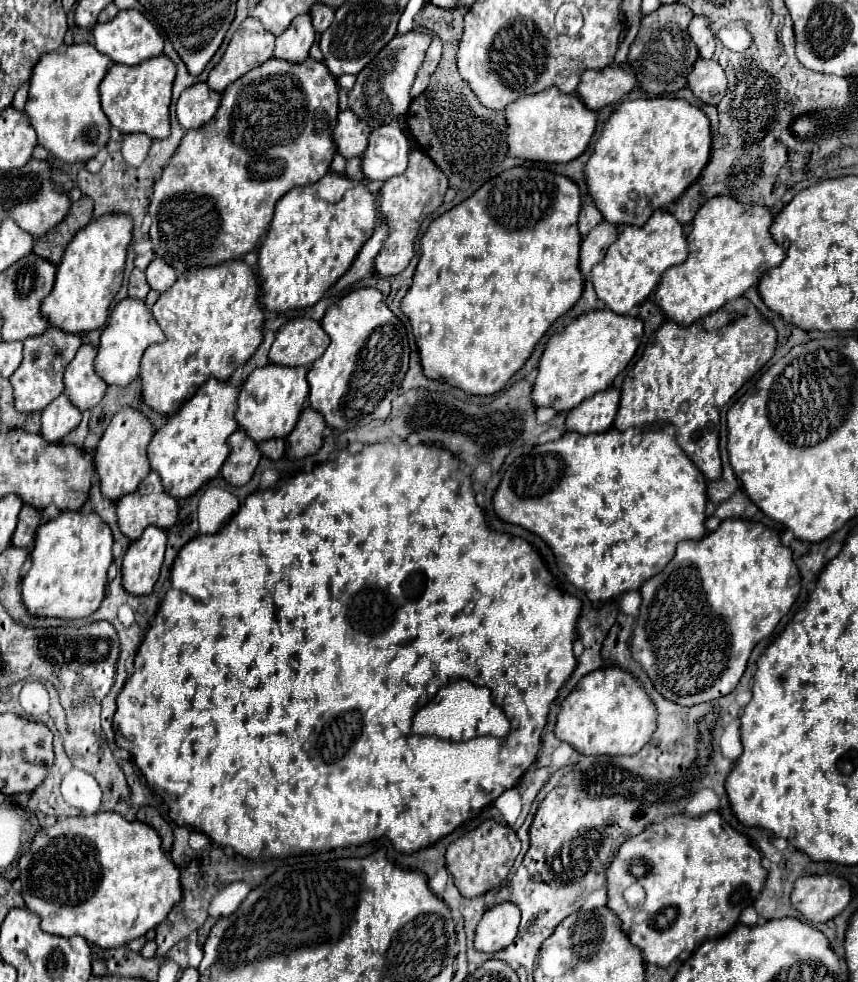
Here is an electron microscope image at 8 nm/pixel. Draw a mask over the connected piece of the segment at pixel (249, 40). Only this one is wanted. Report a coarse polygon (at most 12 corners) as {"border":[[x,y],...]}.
{"border":[[259,19],[235,31],[207,85],[227,85],[273,57],[273,39]]}

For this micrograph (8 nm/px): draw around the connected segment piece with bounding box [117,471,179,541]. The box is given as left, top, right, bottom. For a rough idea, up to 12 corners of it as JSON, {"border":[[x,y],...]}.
{"border":[[149,473],[117,501],[117,523],[129,541],[151,525],[177,521],[177,499]]}

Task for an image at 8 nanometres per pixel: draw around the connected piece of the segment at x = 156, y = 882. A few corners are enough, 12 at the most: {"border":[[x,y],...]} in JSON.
{"border":[[99,811],[37,831],[21,895],[113,949],[181,897],[153,827]]}

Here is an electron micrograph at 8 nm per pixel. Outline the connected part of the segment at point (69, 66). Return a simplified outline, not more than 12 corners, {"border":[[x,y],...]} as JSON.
{"border":[[91,43],[39,57],[25,115],[63,163],[109,143]]}

